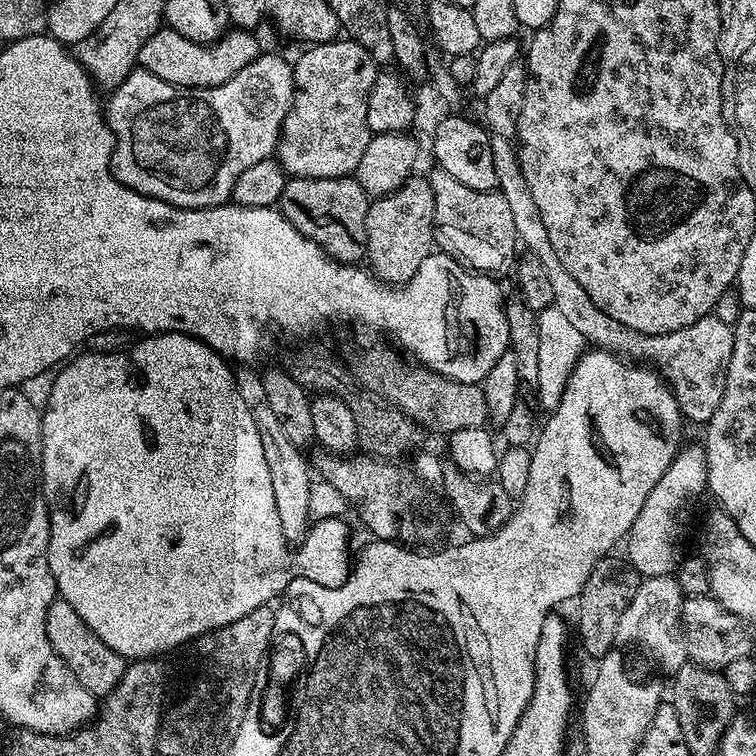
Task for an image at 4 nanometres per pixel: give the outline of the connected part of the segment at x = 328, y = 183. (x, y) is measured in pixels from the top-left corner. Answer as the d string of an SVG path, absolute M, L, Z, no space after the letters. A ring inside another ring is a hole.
M294 176L285 183L278 211L328 257L339 264L359 265L368 255L366 214L369 203L370 197L352 176L340 176L337 180Z

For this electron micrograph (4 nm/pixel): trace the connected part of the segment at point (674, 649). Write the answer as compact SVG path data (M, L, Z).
M675 575L641 579L638 594L630 598L630 606L626 606L626 611L622 613L622 619L618 622L617 641L621 645L629 644L630 647L645 652L658 667L665 668L668 674L675 674L686 660L682 632L678 627L678 621L681 619L680 607L684 603L686 597L681 592Z

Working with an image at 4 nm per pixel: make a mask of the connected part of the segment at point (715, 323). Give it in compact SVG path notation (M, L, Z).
M548 256L542 261L542 267L548 268L546 274L550 277L552 304L562 310L567 320L584 336L589 345L597 349L614 352L621 358L632 362L647 362L667 383L676 398L679 411L684 411L688 420L700 426L707 425L714 410L718 410L718 402L722 402L722 394L726 386L726 374L730 366L730 358L734 350L734 328L731 323L719 320L716 314L698 318L690 326L682 330L667 332L661 336L647 336L644 332L630 330L611 312L604 312L582 290L578 278L562 266L562 258Z

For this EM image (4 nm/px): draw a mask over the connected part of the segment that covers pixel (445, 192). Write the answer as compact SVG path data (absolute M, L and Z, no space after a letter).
M438 166L433 167L433 172L426 176L430 190L434 194L434 214L436 215L434 232L445 244L447 251L457 261L463 262L471 271L477 274L487 274L493 278L499 278L503 272L511 273L517 263L518 237L515 232L513 215L510 214L509 203L499 190L483 192L482 190L470 190L470 186L462 186L458 178L446 174Z

